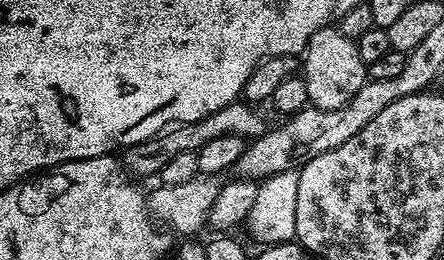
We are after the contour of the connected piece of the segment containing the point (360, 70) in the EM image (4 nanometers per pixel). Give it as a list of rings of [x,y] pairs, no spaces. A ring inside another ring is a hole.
[[[327,26],[323,30],[318,30],[309,40],[307,49],[301,58],[301,76],[305,80],[305,88],[309,88],[310,105],[326,110],[341,108],[345,104],[349,104],[349,100],[353,100],[353,96],[357,96],[359,89],[369,81],[368,66],[361,60],[361,52],[357,52],[355,44],[356,39],[345,36],[335,26]]]

